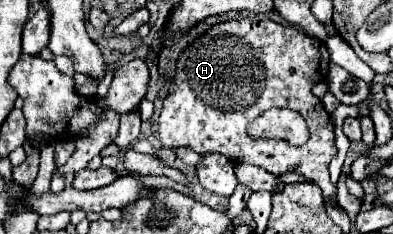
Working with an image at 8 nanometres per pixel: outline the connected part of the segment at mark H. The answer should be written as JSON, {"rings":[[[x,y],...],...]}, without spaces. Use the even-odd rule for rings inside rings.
{"rings":[[[247,16],[223,22],[187,46],[177,60],[177,72],[169,96],[163,100],[163,110],[159,116],[159,136],[161,142],[171,148],[191,148],[197,154],[223,154],[231,162],[255,164],[273,172],[277,176],[295,172],[305,176],[323,190],[325,198],[335,198],[335,186],[329,180],[329,162],[337,154],[335,134],[331,116],[325,112],[323,102],[313,94],[313,86],[323,82],[329,72],[329,52],[327,46],[299,28],[283,26],[269,20],[267,16]],[[269,108],[289,108],[299,112],[309,128],[309,140],[303,146],[291,146],[285,140],[267,140],[253,138],[247,132],[247,126]]]}

